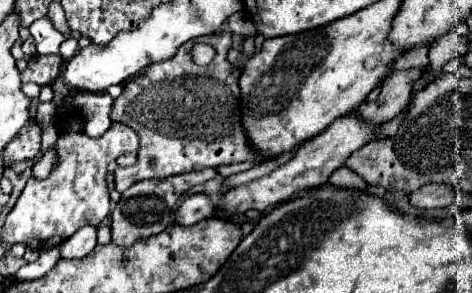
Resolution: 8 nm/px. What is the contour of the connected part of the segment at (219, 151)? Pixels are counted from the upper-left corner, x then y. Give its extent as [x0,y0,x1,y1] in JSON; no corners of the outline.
[110,32,258,192]

